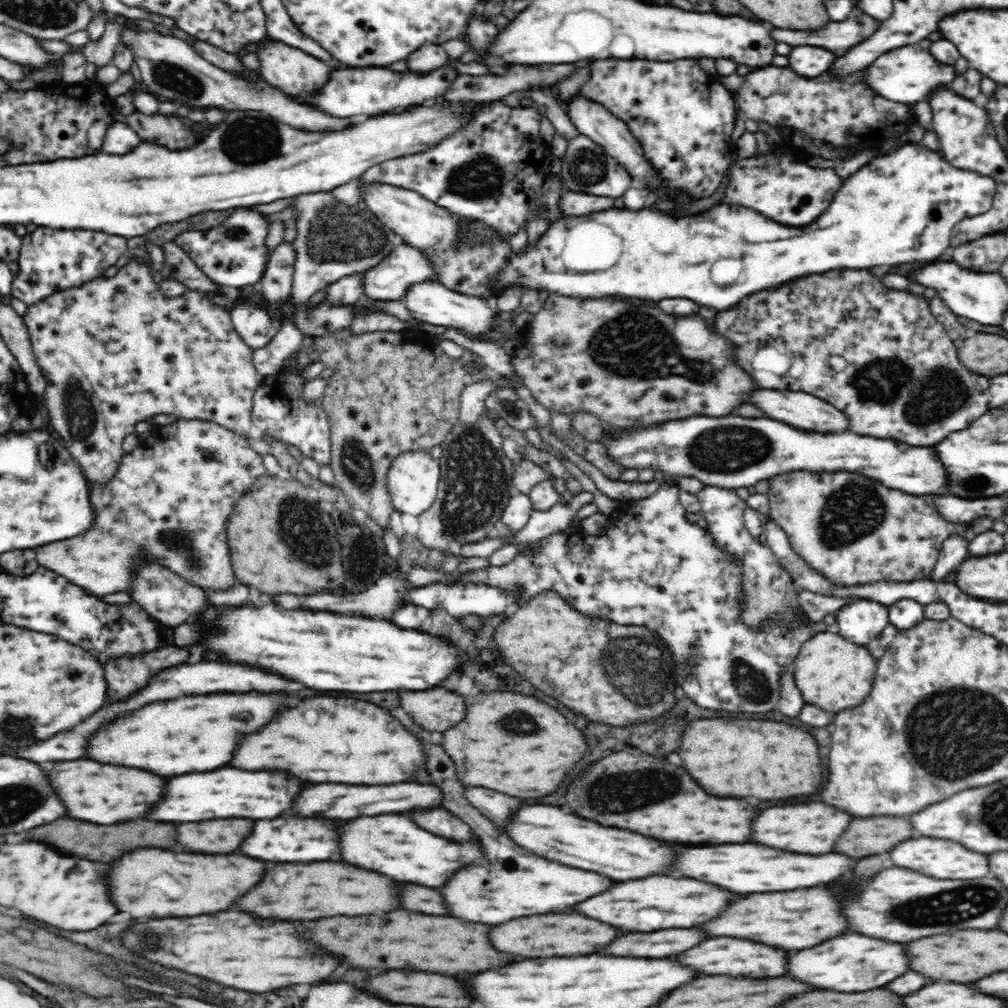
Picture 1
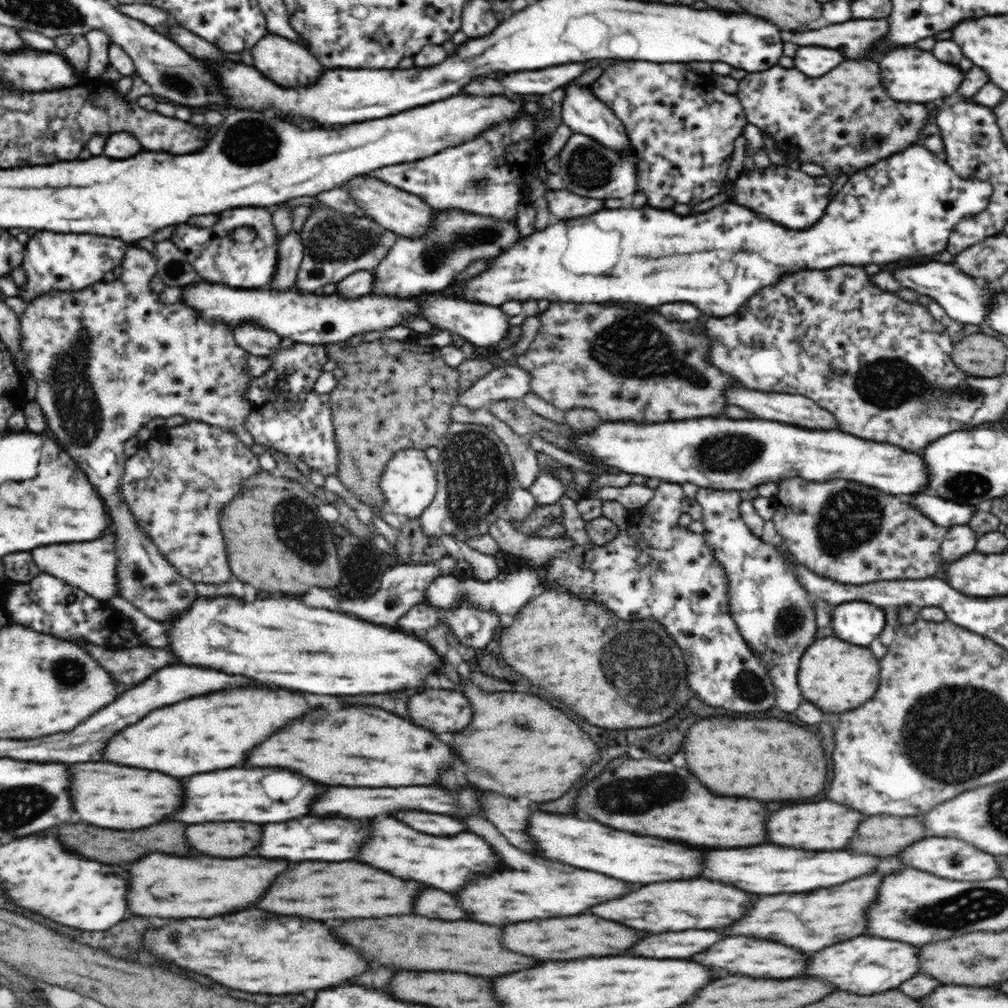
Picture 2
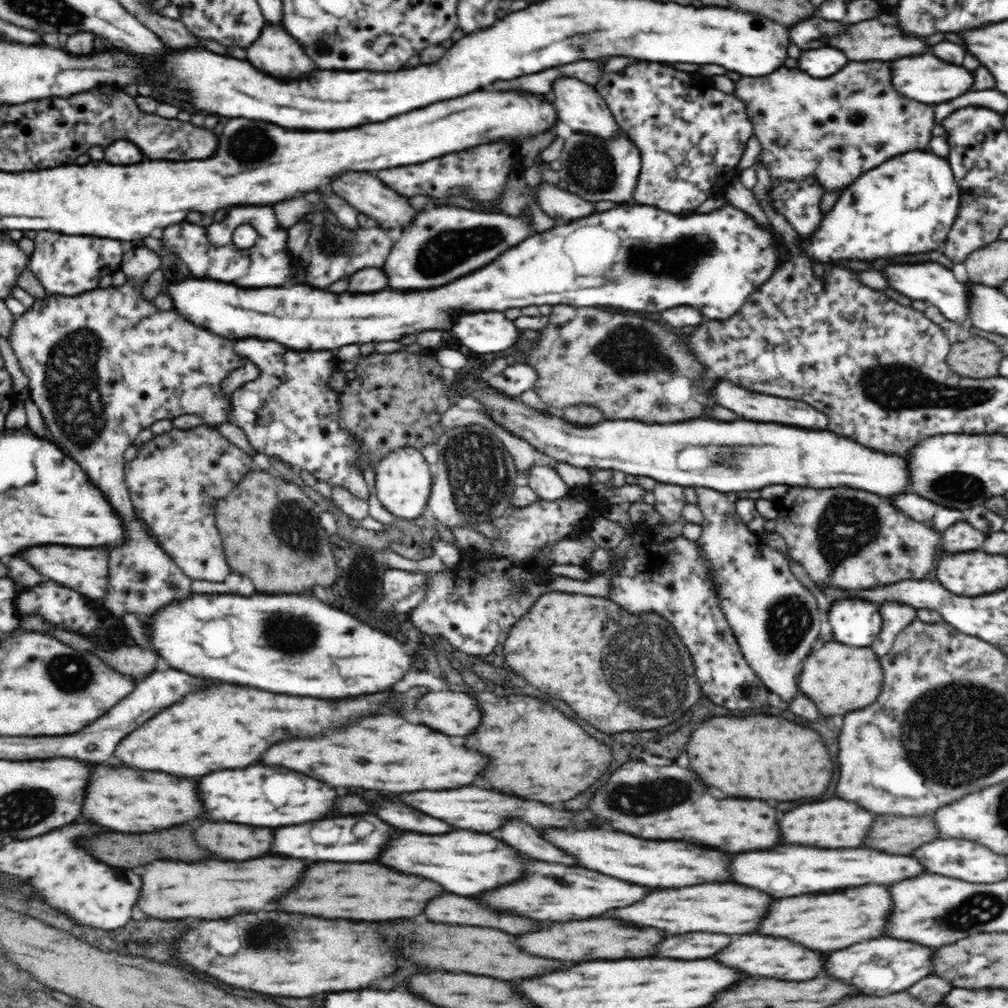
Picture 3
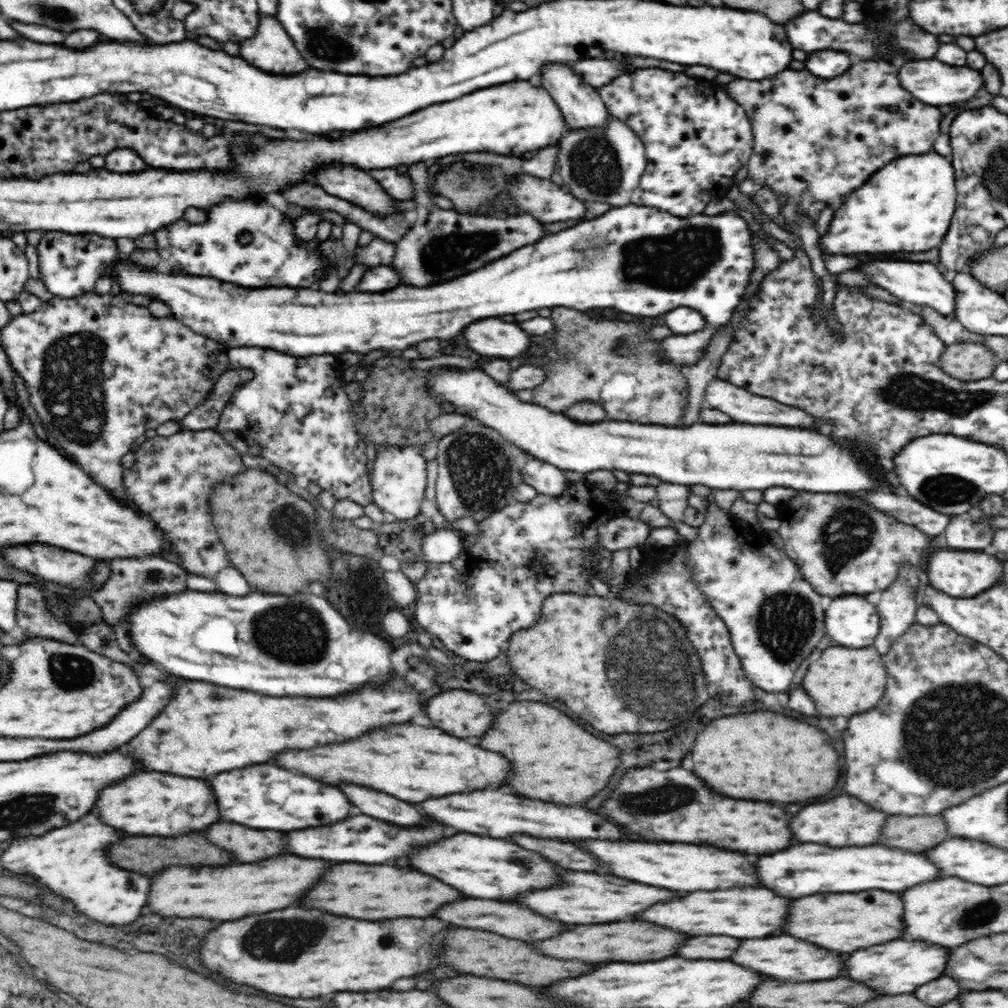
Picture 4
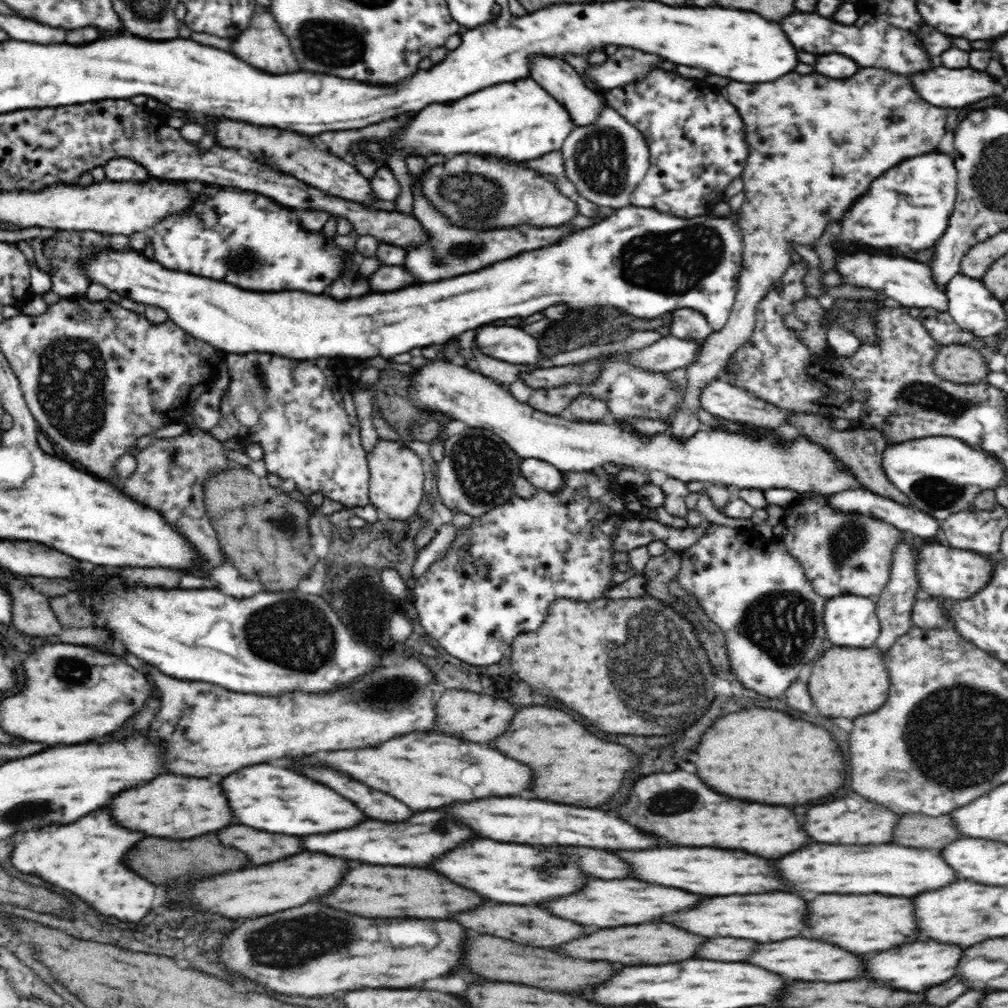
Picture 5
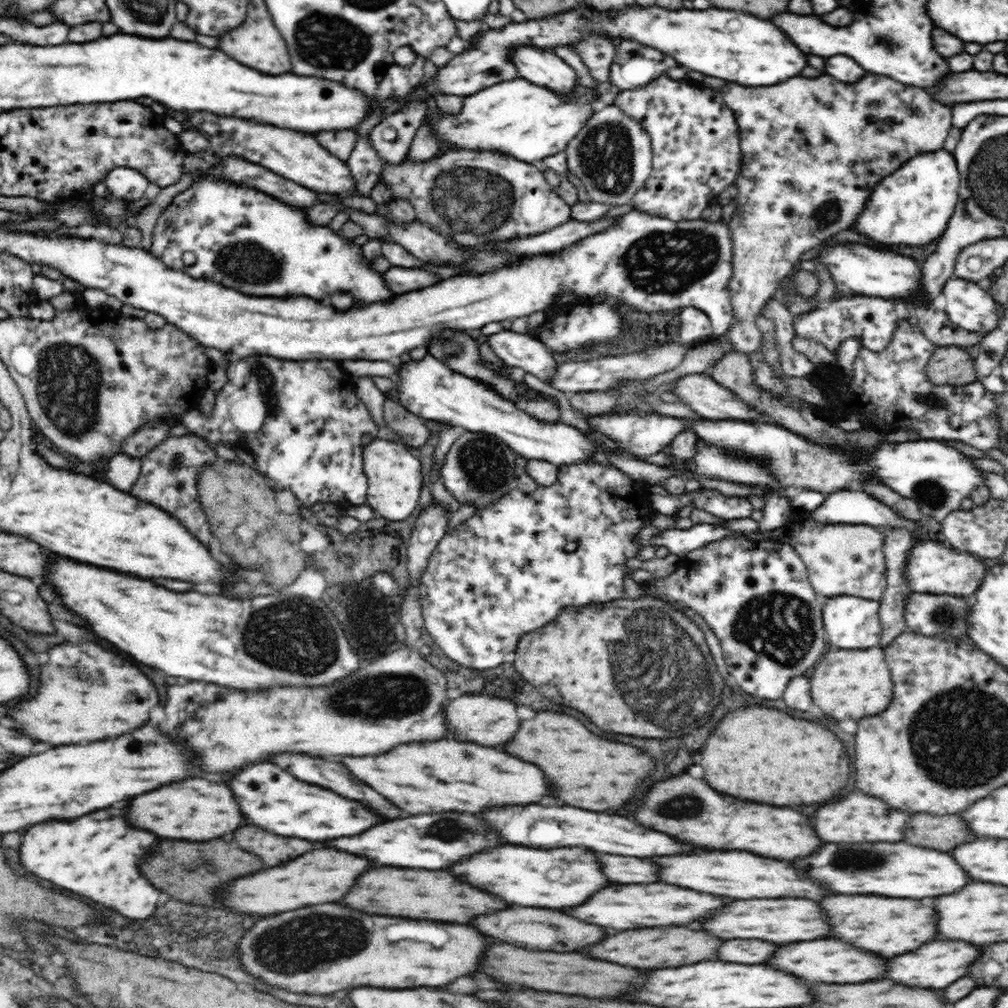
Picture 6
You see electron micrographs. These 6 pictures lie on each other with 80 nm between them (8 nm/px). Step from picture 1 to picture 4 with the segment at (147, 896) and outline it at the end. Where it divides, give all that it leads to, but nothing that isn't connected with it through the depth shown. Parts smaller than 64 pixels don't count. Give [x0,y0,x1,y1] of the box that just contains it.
[148,854,332,920]

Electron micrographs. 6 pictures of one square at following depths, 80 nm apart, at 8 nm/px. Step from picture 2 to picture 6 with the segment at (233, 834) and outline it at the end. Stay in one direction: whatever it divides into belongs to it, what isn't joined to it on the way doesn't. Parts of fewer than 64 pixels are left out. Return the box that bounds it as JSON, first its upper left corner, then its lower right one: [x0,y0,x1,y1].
[234,826,312,866]

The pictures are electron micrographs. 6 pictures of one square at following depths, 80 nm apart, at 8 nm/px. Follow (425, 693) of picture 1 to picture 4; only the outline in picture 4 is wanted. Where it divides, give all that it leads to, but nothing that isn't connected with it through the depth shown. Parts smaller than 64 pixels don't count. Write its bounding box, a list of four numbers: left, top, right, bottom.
[428,688,498,738]

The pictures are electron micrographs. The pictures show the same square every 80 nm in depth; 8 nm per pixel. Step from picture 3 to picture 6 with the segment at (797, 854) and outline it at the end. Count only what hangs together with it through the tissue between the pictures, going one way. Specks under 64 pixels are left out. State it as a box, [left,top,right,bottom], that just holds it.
[796,842,968,898]

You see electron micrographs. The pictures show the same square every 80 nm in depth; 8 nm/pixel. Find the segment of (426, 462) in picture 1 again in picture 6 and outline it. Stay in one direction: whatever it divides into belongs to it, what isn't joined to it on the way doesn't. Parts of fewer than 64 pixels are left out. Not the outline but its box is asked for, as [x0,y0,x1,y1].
[363,439,422,520]

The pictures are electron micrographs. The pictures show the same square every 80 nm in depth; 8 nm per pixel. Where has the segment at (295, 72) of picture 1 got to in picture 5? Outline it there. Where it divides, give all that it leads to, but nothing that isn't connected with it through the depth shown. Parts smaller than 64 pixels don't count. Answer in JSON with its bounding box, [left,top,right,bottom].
[230,5,298,74]

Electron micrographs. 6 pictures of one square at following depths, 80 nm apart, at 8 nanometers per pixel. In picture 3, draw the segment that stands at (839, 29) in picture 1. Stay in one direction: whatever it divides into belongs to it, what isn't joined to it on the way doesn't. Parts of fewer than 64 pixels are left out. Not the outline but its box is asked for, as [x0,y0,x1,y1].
[830,12,932,62]

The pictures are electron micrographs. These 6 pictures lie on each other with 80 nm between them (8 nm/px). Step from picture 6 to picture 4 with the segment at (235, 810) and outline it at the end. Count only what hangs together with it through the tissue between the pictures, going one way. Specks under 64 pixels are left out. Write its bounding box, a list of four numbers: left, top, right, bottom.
[96,772,220,836]

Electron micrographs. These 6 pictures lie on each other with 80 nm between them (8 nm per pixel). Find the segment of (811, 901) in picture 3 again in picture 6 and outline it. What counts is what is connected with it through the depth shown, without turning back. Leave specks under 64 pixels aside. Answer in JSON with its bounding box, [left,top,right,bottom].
[820,896,936,958]

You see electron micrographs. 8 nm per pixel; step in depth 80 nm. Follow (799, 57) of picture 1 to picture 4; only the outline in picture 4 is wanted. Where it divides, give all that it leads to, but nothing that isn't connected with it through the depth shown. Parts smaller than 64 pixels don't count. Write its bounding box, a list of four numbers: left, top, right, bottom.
[806,50,854,78]

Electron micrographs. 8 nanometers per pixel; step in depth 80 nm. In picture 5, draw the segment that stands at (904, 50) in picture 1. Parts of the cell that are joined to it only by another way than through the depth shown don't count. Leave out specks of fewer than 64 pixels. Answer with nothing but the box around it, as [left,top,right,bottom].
[906,66,1004,109]

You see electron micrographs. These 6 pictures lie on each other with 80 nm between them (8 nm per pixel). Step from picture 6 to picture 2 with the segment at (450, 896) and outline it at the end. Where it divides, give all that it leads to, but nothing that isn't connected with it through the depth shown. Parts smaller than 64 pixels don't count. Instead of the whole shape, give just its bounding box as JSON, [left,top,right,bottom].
[258,862,422,920]

